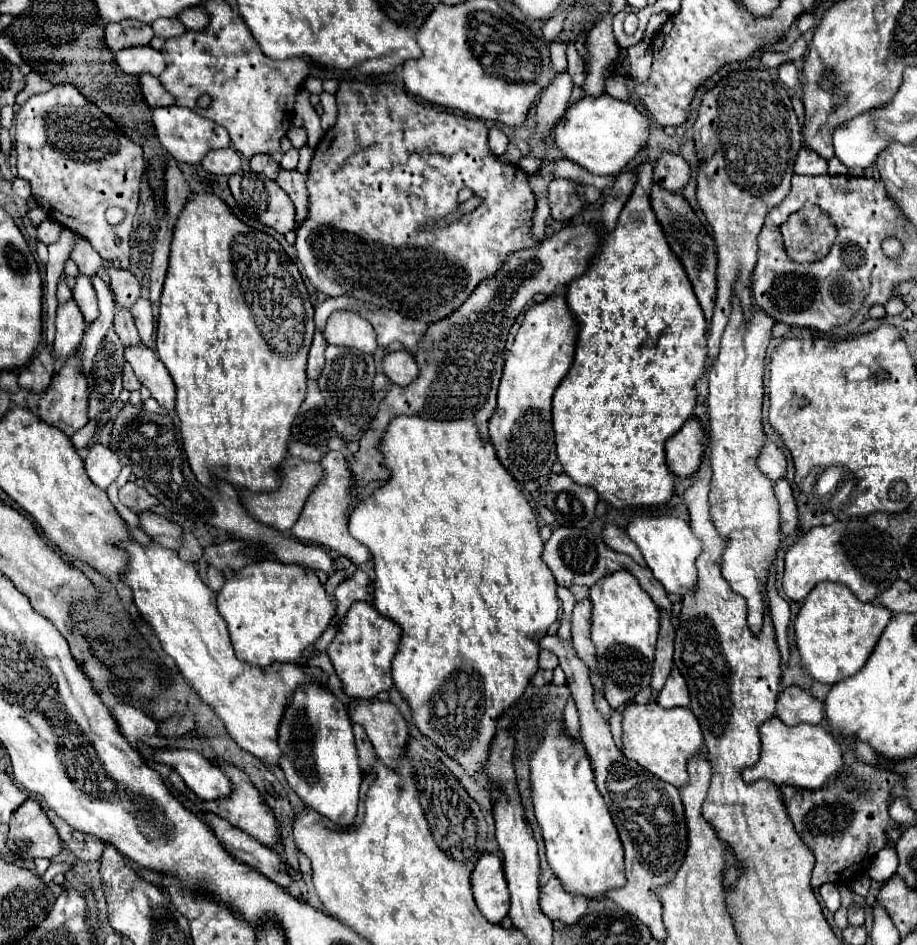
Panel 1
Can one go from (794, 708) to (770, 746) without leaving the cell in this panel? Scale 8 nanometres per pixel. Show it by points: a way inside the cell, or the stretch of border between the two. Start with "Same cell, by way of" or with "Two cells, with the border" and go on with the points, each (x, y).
Two cells, with the border (776, 717), (779, 718), (779, 720), (783, 722), (784, 725), (790, 727), (795, 727), (799, 724), (804, 723), (814, 725), (823, 723)

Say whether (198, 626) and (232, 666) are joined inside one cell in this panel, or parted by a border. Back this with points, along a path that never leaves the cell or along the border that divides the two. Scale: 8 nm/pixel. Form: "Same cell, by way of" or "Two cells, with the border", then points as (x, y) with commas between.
Same cell, by way of (211, 647), (231, 666)

